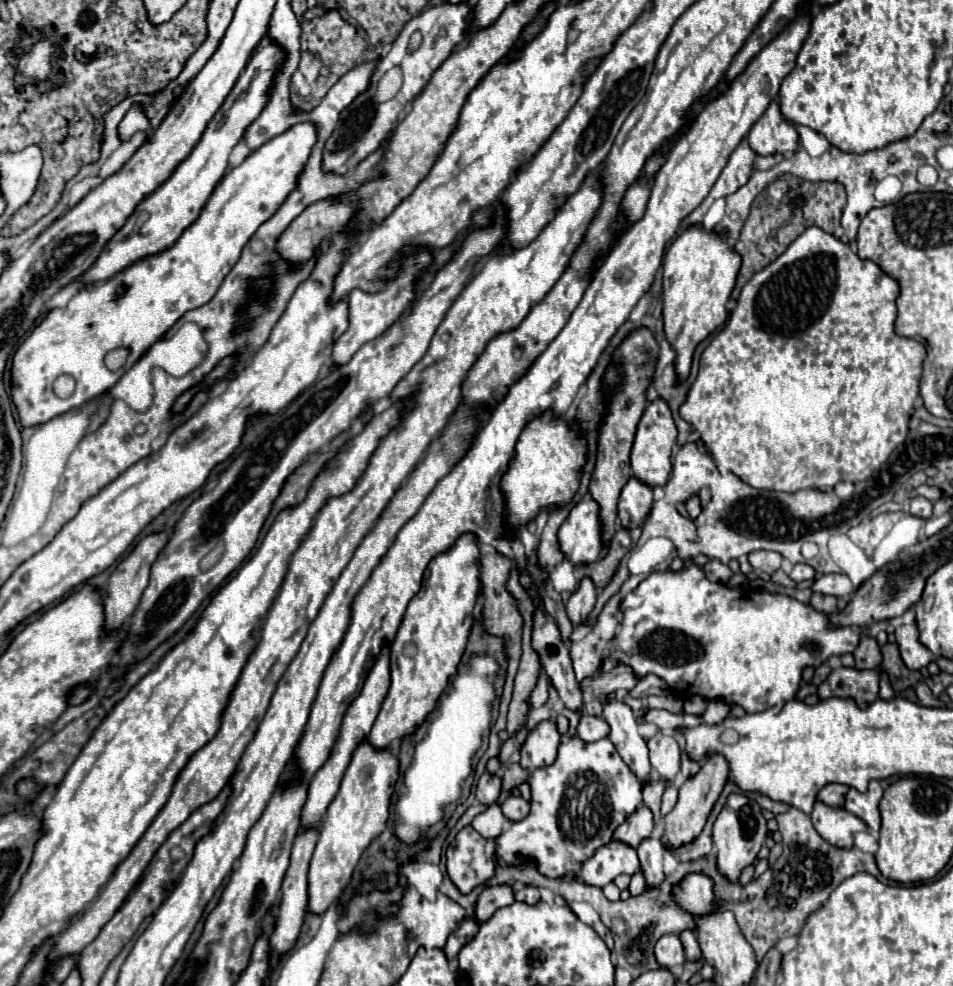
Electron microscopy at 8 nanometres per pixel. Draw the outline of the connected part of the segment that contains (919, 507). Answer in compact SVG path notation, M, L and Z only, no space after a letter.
M912 496L910 498L910 504L908 504L908 512L912 516L918 516L918 518L930 518L932 516L932 502L926 500L924 496Z

